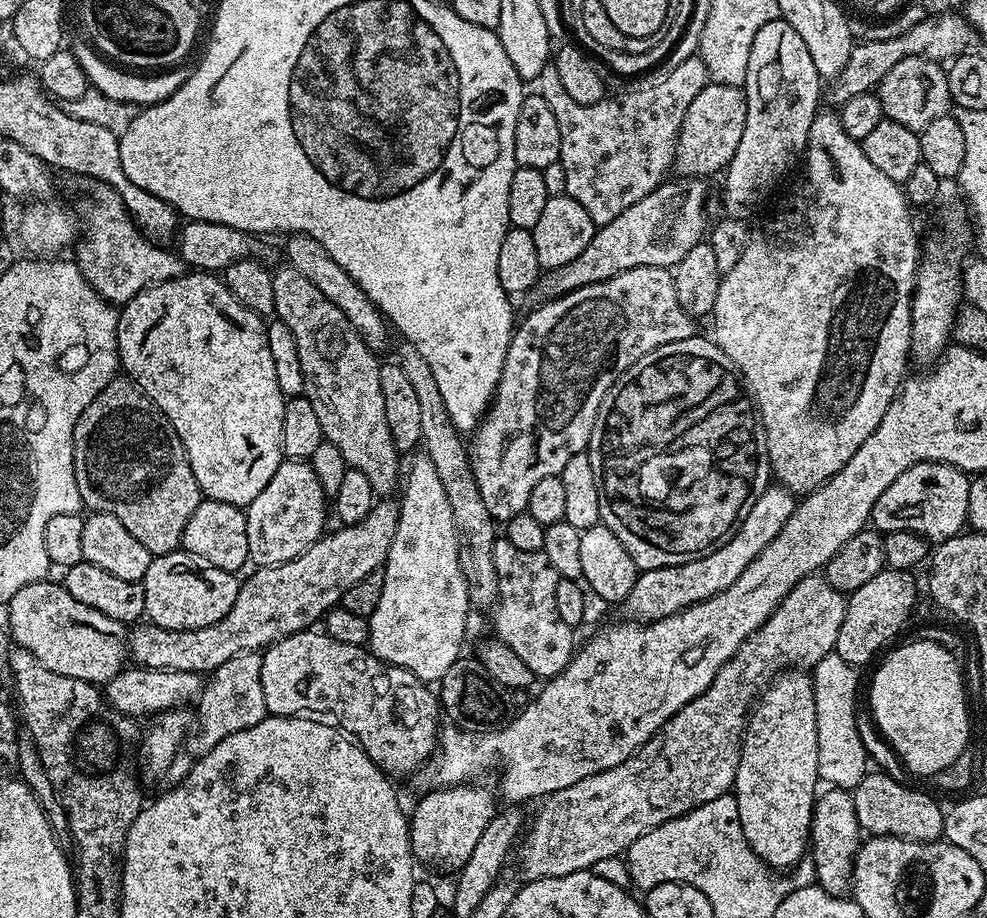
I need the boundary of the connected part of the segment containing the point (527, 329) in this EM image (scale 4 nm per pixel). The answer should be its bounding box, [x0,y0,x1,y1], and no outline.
[470,268,697,522]

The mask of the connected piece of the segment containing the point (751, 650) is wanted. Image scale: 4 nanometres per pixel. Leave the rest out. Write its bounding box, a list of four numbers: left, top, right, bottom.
[518,574,847,879]

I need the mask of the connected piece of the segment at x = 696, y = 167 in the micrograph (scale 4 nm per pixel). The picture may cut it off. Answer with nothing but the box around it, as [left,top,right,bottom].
[675,82,746,178]

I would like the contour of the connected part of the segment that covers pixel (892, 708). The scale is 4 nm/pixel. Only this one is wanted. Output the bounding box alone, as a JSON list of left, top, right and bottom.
[868,638,968,778]

